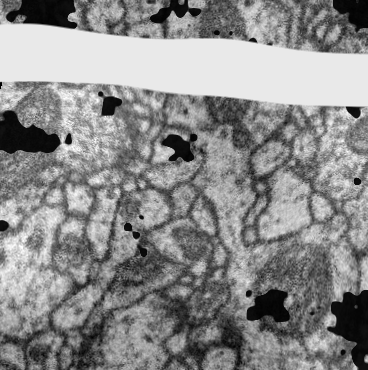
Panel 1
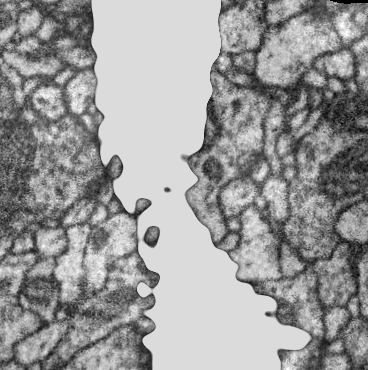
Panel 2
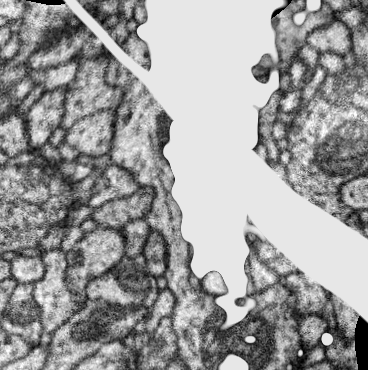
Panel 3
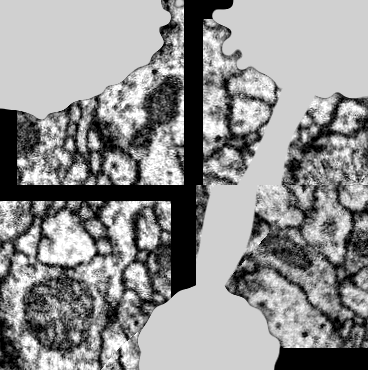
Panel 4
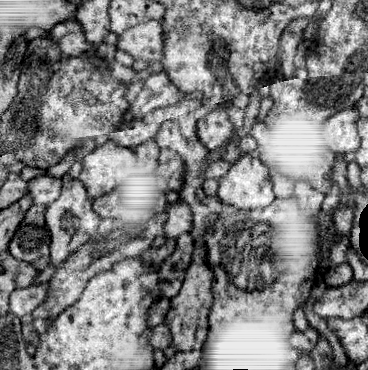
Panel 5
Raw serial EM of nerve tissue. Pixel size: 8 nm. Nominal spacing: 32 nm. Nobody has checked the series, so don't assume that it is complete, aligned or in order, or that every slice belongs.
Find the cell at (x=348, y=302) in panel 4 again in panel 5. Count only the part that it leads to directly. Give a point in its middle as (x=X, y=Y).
(x=24, y=301)

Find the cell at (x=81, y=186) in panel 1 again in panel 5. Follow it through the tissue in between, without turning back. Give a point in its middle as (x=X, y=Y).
(x=42, y=190)

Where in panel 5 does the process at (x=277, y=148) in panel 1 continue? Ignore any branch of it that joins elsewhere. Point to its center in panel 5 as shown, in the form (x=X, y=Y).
(x=214, y=130)

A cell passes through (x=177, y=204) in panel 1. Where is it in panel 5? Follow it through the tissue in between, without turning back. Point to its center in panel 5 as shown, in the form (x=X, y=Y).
(x=146, y=155)

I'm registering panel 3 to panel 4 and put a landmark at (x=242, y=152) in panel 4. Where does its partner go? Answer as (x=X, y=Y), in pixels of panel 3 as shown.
(x=97, y=174)

